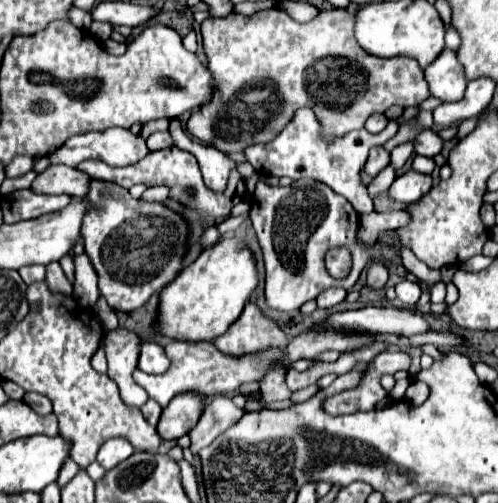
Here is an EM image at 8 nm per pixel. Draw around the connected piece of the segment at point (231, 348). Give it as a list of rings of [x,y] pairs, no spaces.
[[[248,302],[240,318],[222,336],[218,336],[214,344],[226,354],[242,356],[244,352],[284,348],[288,338],[272,318],[264,316],[256,304]]]

